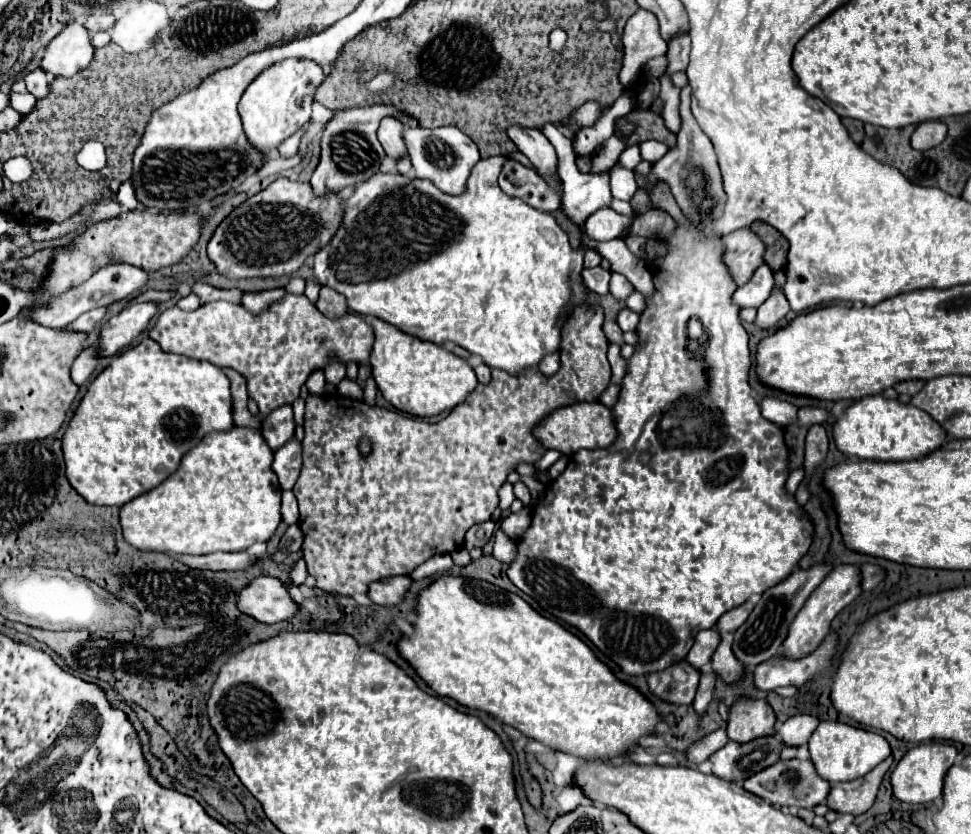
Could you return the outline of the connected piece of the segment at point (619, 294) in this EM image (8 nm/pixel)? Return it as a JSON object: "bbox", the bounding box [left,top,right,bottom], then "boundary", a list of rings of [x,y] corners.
{"bbox":[609,272,635,300],"boundary":[[[613,272],[609,290],[611,290],[611,294],[613,294],[617,300],[627,300],[627,298],[635,292],[633,284],[629,284],[629,280],[625,280],[625,276],[619,274],[619,272]]]}

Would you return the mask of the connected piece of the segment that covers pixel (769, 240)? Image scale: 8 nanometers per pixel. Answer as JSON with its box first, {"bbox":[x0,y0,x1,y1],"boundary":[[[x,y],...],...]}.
{"bbox":[751,222,789,270],"boundary":[[[753,222],[751,230],[767,246],[767,250],[765,250],[765,262],[771,266],[771,270],[781,270],[787,264],[789,240],[781,232],[777,232],[777,228],[773,228],[773,226],[765,224],[765,222]]]}

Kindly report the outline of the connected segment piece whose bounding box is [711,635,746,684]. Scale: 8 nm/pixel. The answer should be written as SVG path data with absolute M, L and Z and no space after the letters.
M721 635L721 644L719 644L719 648L715 650L711 664L713 664L713 668L723 676L723 680L725 680L727 684L736 684L742 680L746 668L735 658L731 644L725 641L723 636L724 635Z

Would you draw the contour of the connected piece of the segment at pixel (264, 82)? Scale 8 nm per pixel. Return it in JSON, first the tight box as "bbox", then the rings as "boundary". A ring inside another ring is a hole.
{"bbox":[239,58,325,156],"boundary":[[[287,58],[263,70],[245,90],[239,102],[239,116],[243,120],[249,144],[263,156],[269,156],[283,140],[301,130],[311,118],[311,104],[317,88],[325,80],[325,72],[313,60]]]}

